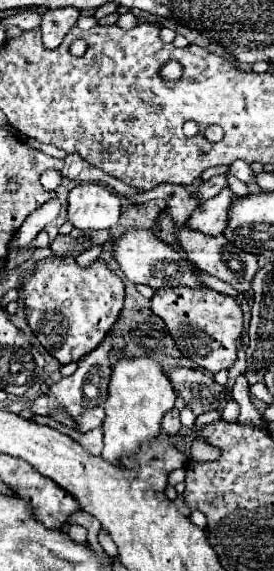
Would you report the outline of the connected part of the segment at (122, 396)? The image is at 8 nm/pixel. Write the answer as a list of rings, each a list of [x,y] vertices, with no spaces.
[[[149,357],[119,359],[111,371],[109,397],[105,403],[103,459],[109,463],[117,463],[123,455],[137,453],[143,441],[159,435],[161,419],[173,405],[175,405],[173,385],[155,359]]]

